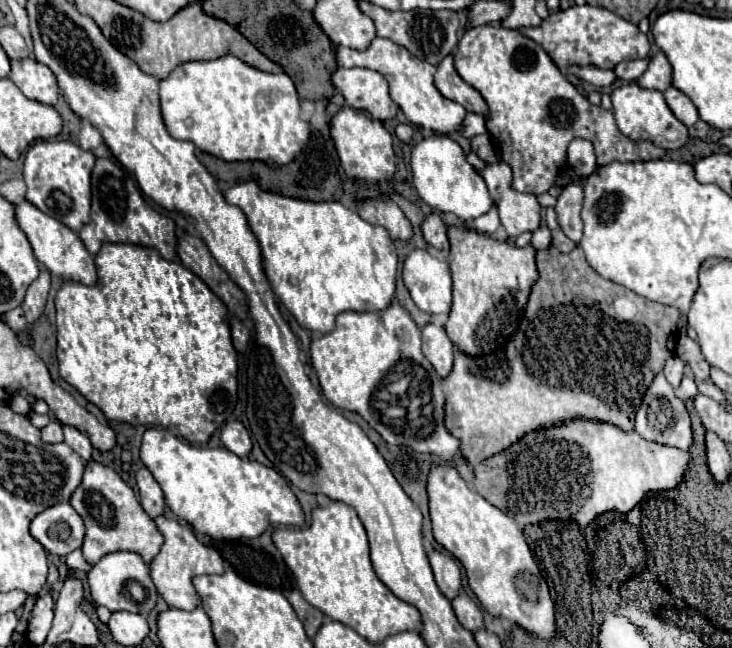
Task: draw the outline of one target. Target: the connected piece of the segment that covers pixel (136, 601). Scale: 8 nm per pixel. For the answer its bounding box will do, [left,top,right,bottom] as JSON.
[87,551,159,615]

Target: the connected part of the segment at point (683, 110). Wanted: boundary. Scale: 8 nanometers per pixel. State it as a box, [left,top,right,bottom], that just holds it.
[665,87,699,127]

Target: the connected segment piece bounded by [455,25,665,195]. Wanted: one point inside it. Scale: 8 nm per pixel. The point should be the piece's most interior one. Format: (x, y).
(534, 113)

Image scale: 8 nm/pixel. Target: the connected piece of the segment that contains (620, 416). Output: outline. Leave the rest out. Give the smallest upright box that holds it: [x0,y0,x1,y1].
[441,245,679,467]

